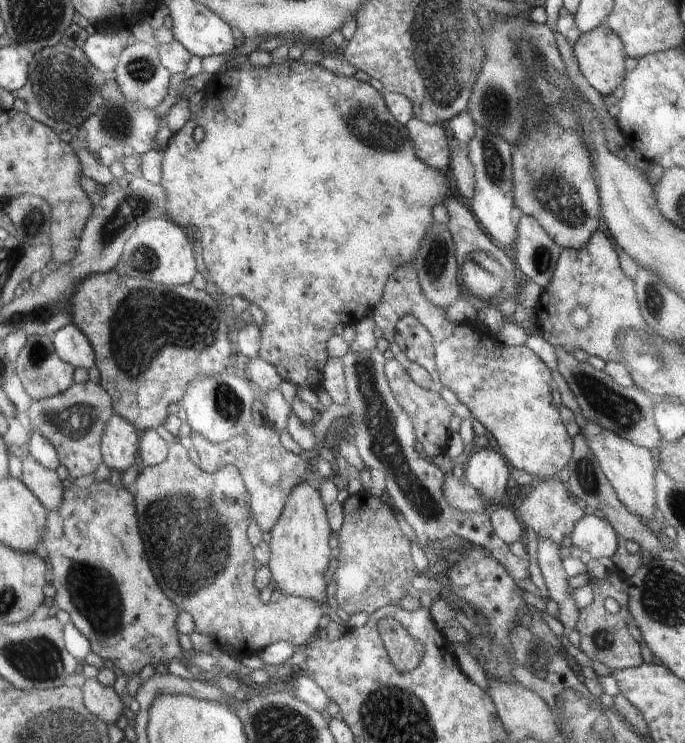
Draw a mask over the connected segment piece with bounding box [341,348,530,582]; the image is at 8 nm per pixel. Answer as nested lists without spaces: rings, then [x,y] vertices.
[[[377,348],[357,353],[349,350],[341,359],[347,386],[346,403],[350,402],[352,406],[348,418],[350,418],[350,426],[355,430],[354,442],[360,458],[368,469],[379,470],[385,476],[394,476],[397,481],[394,484],[400,496],[396,494],[391,496],[392,504],[402,512],[402,516],[414,530],[420,548],[425,551],[428,546],[431,546],[433,540],[446,540],[450,536],[460,536],[492,552],[516,582],[530,578],[528,556],[522,559],[510,551],[509,544],[503,541],[492,528],[488,512],[465,513],[453,507],[445,499],[443,493],[445,474],[414,448],[417,438],[413,422],[405,410],[398,406],[390,390],[383,371],[387,361],[384,353]]]

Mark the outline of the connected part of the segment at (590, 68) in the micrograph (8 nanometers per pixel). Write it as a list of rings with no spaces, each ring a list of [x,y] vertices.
[[[608,26],[580,35],[573,51],[580,70],[604,97],[622,84],[624,78],[624,49],[622,39]]]

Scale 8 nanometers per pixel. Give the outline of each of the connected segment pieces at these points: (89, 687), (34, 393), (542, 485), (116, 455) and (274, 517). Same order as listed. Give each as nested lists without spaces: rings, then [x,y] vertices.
[[[96,678],[86,680],[83,691],[88,710],[109,725],[117,724],[120,716],[127,712],[114,687],[105,687]]]
[[[32,335],[25,344],[22,354],[17,362],[17,372],[24,384],[24,388],[34,400],[49,399],[50,397],[64,394],[74,382],[76,367],[66,362],[60,355],[55,345],[55,339],[44,335]]]
[[[555,478],[534,482],[531,493],[524,497],[519,504],[516,516],[520,516],[526,529],[536,532],[540,539],[553,540],[558,546],[561,546],[565,536],[572,536],[576,522],[587,514],[587,510],[578,505],[576,497],[572,496],[570,490],[566,490],[564,483]]]
[[[113,414],[106,423],[103,434],[104,462],[111,470],[123,474],[130,466],[136,464],[138,456],[138,432],[136,427]]]
[[[267,420],[264,426],[251,426],[247,432],[224,443],[213,443],[207,438],[192,432],[195,450],[198,452],[200,461],[198,465],[204,466],[208,472],[216,472],[218,468],[226,464],[234,465],[243,475],[248,494],[251,495],[251,514],[260,530],[271,532],[284,514],[285,506],[288,506],[292,492],[307,478],[312,476],[311,465],[313,462],[302,455],[286,452],[278,440],[278,433],[270,428],[271,423]]]

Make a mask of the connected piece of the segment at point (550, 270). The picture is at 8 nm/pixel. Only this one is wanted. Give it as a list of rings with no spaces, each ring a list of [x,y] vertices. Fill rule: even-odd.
[[[522,213],[519,220],[514,264],[522,280],[544,288],[550,284],[555,269],[558,268],[564,248],[554,241],[534,216]]]

